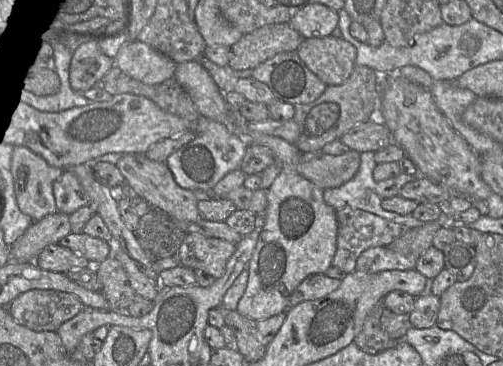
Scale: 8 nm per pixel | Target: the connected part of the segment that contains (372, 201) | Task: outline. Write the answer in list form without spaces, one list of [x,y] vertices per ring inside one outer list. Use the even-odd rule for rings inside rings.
[[[372,151],[360,153],[361,163],[355,176],[340,187],[325,189],[323,194],[325,203],[336,211],[345,207],[368,211],[400,224],[405,229],[423,226],[425,223],[412,215],[400,215],[382,208],[382,199],[375,192],[376,181],[373,178],[373,170],[377,163],[374,155],[375,152]]]

